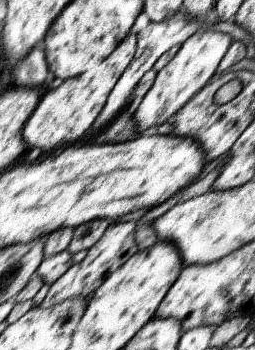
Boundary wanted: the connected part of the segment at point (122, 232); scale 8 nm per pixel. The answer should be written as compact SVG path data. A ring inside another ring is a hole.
M135 220L111 221L101 239L88 249L86 257L80 263L74 263L65 275L62 275L53 285L50 285L50 289L40 306L48 308L69 298L79 296L87 298L89 293L96 291L108 275L117 271L127 259L139 250L135 242L136 224Z

